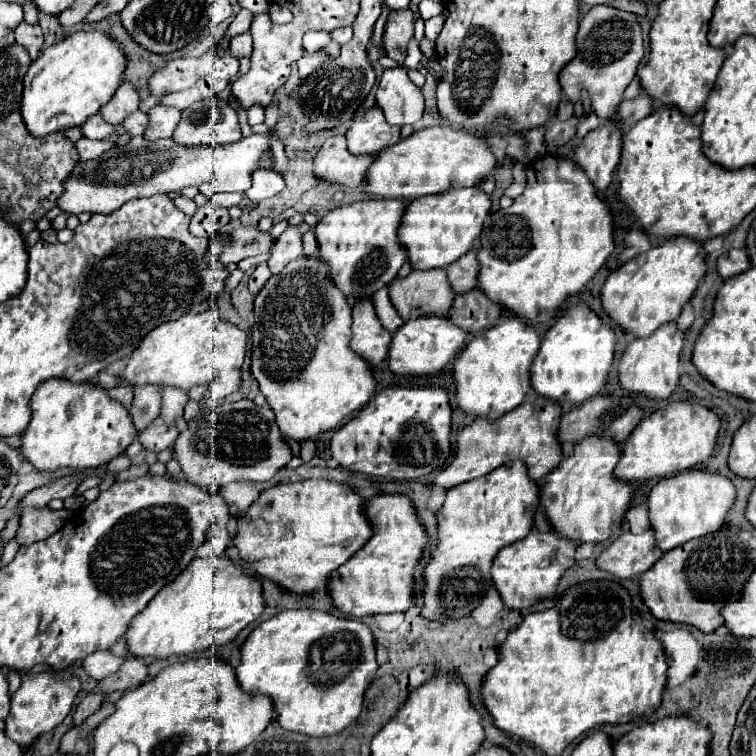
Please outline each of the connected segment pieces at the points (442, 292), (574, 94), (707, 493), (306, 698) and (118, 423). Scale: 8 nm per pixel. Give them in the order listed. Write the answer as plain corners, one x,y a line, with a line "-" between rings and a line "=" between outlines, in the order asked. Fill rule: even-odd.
445,269
411,271
405,279
389,285
389,297
399,315
407,321
419,315
447,315
455,291
449,285
=
595,5
583,15
579,23
577,57
559,75
563,95
571,103
577,103
583,99
583,93
587,93
587,99
591,101
597,117
601,121
609,119
615,115
619,103
623,101
623,91
637,77
637,69
643,57
645,47
637,15
609,5
=
689,469
673,477
661,479
649,493
649,519
655,529
657,545
663,551
671,551
691,539
703,537
721,529
727,511
735,503
737,489
731,479
701,469
=
287,609
251,631
241,647
241,663
235,673
245,693
263,693
273,699
277,721
283,729
299,731
311,737
325,737
345,729
359,717
365,691
375,679
377,669
375,639
369,625
341,619
319,609
=
47,379
31,399
31,421
23,433
21,453
39,471
63,467
93,469
121,455
137,437
129,411
109,397
107,389
95,383
73,383
69,379

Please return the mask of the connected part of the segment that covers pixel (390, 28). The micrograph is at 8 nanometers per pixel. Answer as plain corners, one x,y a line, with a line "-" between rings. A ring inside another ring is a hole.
409,9
409,11
399,11
397,15
389,15
389,21
385,25
385,35
383,35
385,51
391,59
401,65
407,57
407,43
413,39
413,23
415,23
415,13

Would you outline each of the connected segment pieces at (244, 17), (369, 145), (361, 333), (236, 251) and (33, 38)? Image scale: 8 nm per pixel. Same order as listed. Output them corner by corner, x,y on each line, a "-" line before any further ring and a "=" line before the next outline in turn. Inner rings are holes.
241,9
241,11
239,11
239,15
233,19
233,23
229,25
229,29
227,29
227,35
229,35
229,37
233,37
233,35
239,35
239,33
245,33
245,31
249,31
251,19
253,19
251,11
247,11
247,9
=
371,107
359,121
353,121
345,133
347,147
355,155
379,153
401,139
401,127
389,125
381,107
=
371,297
357,299
353,307
353,339
351,349
365,357
373,367
389,353
391,333
381,325
=
255,225
237,227
231,231
231,245
223,249
219,255
221,263
239,263
245,257
259,257
267,255
273,249
273,237
269,231
261,231
=
25,21
17,25
15,29
15,43
21,45
33,61
37,61
43,45
43,31
39,25
27,25

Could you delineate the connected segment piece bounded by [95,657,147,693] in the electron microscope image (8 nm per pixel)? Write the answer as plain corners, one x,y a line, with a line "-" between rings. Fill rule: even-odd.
127,657
117,673
113,673
111,677
97,683
95,691
113,693
113,691
121,691
121,689
133,689
133,687
139,687
145,679
147,679
145,659
143,657
139,657
139,659

